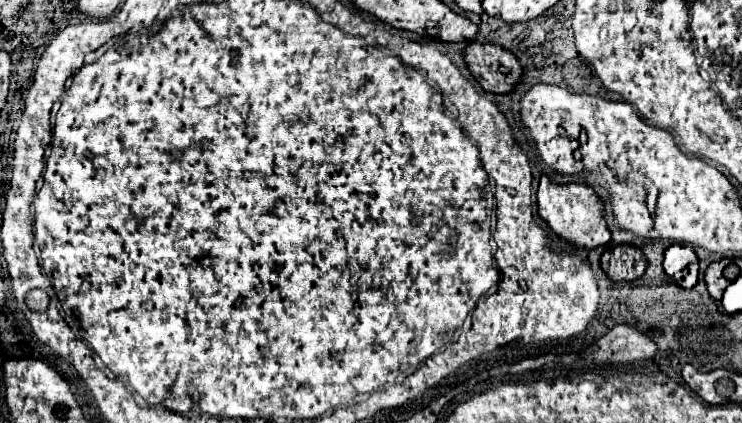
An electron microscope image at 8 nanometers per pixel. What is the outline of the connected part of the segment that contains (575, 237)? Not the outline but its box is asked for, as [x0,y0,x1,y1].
[537,174,611,248]

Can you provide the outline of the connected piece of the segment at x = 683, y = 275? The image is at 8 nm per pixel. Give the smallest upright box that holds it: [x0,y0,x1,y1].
[665,244,699,288]

